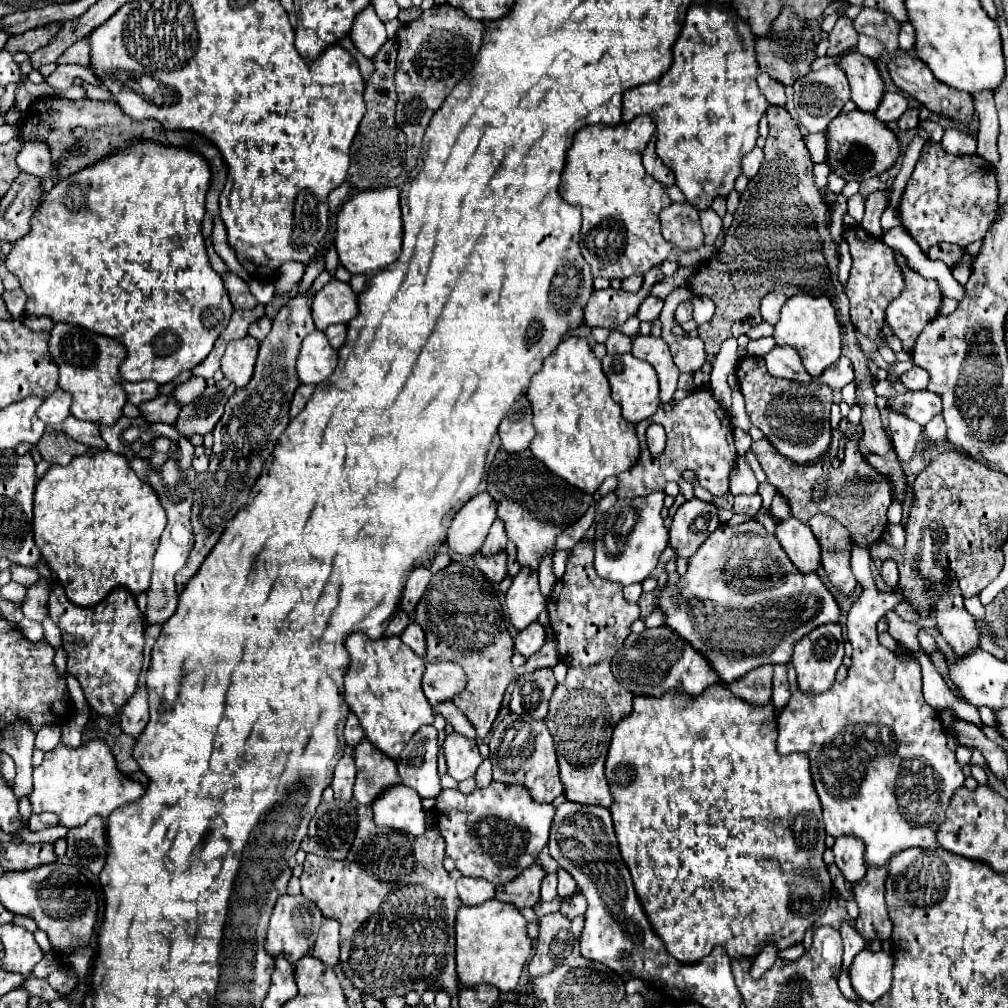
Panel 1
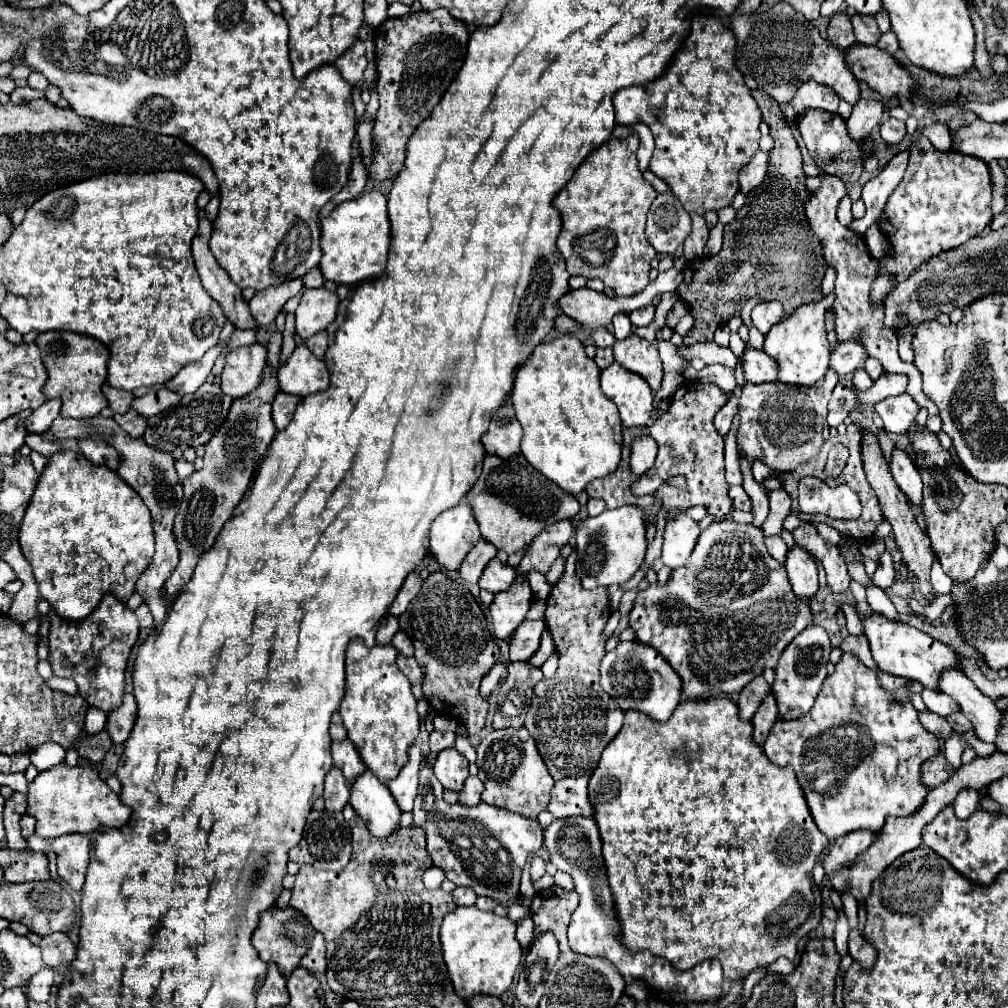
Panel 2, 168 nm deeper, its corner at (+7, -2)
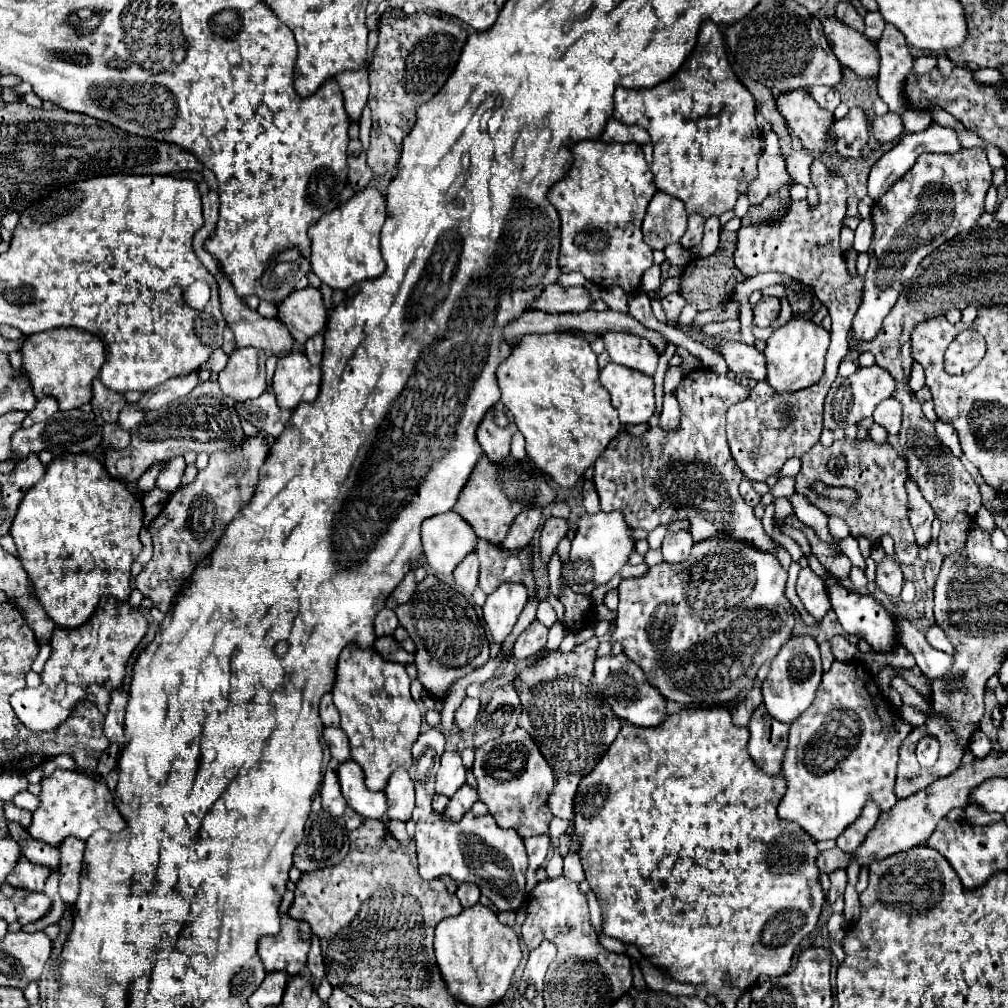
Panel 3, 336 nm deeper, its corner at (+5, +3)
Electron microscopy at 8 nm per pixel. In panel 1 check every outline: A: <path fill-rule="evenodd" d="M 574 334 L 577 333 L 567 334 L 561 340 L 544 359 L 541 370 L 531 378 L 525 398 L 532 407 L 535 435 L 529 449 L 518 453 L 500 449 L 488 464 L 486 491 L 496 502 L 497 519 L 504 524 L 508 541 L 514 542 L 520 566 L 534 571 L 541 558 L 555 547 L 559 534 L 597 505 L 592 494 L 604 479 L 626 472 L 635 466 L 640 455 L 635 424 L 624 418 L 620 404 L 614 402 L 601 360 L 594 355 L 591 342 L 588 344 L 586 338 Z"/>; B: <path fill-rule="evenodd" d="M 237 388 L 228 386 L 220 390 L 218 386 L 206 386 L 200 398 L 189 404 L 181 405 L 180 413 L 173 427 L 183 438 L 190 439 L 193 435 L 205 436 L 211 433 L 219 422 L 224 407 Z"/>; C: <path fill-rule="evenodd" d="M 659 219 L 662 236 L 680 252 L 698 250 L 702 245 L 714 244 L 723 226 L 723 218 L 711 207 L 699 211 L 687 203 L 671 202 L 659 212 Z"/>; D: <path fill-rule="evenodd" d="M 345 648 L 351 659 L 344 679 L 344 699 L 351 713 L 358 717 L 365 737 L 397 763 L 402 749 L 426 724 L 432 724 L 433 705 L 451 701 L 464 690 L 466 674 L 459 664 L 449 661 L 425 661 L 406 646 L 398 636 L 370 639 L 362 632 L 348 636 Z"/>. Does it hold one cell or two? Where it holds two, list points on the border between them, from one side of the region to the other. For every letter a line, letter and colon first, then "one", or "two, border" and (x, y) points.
A: two, border (529, 448), (554, 473), (591, 495)
B: one
C: two, border (699, 211), (698, 219), (703, 233), (703, 244)
D: two, border (425, 661), (423, 663), (420, 685), (425, 698), (432, 705)

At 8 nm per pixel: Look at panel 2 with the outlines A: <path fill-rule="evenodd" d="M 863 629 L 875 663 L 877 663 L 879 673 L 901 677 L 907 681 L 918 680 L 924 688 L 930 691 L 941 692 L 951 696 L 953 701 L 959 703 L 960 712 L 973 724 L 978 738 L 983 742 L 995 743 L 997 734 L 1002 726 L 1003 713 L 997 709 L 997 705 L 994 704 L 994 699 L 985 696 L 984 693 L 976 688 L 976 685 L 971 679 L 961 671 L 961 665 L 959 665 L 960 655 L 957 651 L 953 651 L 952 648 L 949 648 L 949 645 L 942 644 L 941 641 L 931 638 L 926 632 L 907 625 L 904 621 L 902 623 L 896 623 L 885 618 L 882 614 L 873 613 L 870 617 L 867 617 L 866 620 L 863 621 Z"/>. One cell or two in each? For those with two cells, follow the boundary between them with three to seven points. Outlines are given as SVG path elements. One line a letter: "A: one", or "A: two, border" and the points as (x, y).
A: two, border (960, 671), (947, 670), (940, 677), (939, 687), (941, 691)

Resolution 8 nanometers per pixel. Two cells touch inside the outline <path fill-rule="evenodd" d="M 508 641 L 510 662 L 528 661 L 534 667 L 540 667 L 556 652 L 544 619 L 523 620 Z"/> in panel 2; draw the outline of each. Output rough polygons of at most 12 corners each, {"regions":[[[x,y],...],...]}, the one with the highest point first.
{"regions":[[[525,619],[509,641],[510,662],[529,661],[546,630],[544,619]],[[548,629],[529,663],[540,667],[556,652]]]}

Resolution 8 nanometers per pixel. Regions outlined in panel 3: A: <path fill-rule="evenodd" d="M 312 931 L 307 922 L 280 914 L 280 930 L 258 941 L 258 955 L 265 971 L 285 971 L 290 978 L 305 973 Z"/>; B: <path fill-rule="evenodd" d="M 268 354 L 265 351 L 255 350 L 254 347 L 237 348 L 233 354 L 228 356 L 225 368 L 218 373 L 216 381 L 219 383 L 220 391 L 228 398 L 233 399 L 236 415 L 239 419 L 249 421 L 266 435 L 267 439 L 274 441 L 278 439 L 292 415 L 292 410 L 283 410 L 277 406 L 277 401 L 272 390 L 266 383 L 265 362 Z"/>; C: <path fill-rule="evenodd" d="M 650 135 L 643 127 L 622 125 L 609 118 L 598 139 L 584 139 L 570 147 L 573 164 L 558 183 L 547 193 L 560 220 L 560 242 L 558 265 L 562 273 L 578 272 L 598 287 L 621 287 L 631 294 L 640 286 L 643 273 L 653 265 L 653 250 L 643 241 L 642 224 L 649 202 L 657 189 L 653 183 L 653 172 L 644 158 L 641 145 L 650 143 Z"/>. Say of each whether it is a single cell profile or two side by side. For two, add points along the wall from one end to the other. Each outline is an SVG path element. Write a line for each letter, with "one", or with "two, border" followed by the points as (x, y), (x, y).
A: one
B: two, border (269, 388), (259, 396), (236, 402)
C: two, border (599, 140), (621, 143), (634, 142), (640, 145)

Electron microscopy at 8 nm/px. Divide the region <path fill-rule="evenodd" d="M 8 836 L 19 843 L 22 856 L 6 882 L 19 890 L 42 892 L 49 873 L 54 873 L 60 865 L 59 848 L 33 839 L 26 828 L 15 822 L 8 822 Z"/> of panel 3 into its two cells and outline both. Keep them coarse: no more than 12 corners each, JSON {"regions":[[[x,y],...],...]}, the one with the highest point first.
{"regions":[[[8,822],[8,836],[22,856],[49,873],[59,867],[59,848],[28,835],[19,823]],[[21,856],[6,882],[27,892],[42,892],[49,871]]]}

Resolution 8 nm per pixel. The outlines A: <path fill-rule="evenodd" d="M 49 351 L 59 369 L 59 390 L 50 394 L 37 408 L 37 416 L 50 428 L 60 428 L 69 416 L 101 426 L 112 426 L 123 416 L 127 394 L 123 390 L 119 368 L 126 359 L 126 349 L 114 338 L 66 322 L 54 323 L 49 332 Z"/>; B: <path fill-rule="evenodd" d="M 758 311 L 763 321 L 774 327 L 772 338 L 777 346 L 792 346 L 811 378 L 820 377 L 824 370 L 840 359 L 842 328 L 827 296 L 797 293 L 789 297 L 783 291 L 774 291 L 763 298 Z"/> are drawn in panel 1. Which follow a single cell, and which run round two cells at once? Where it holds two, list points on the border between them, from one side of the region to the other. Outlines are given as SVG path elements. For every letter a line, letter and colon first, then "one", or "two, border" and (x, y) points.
A: two, border (59, 389), (67, 391), (72, 397), (69, 408), (71, 415)
B: two, border (789, 297), (781, 306), (779, 317), (774, 326)

